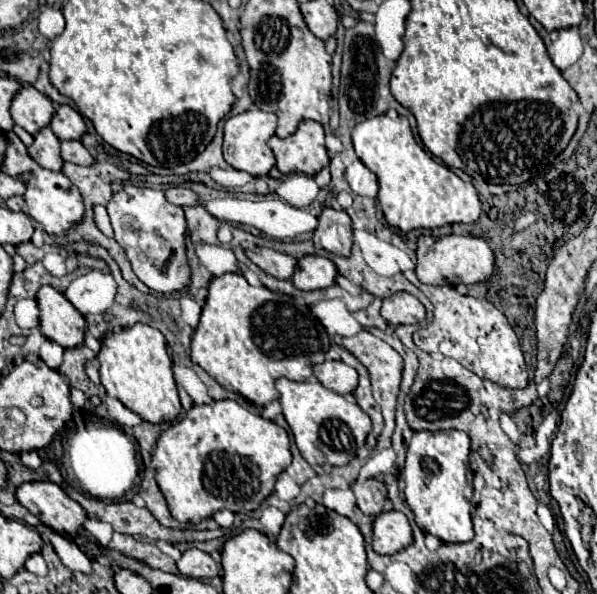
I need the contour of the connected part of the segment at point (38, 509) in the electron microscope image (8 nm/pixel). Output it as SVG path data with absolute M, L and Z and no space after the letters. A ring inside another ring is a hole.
M24 482L16 488L16 500L50 528L74 536L86 512L54 482Z

